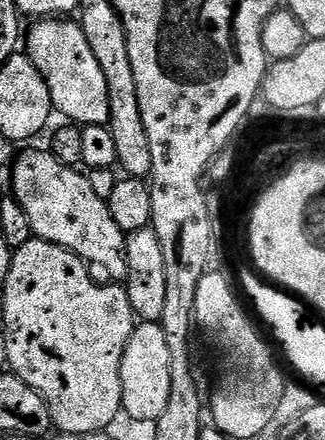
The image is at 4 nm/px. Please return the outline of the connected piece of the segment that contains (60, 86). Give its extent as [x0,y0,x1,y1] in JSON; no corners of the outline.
[24,16,110,127]

